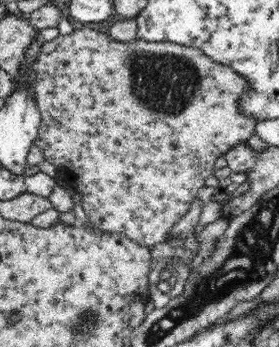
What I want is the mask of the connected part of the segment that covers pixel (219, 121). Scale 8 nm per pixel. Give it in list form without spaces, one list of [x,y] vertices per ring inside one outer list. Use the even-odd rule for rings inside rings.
[[[78,26],[70,35],[60,34],[51,41],[44,41],[38,55],[26,67],[22,64],[17,75],[24,79],[25,83],[29,83],[26,87],[29,87],[40,110],[39,134],[35,145],[42,149],[45,160],[55,165],[56,175],[65,180],[69,188],[80,194],[80,204],[89,221],[98,231],[126,234],[128,239],[143,246],[164,243],[172,237],[173,227],[188,213],[190,204],[198,196],[198,190],[205,186],[206,179],[217,169],[216,160],[235,145],[245,143],[255,132],[257,124],[256,119],[242,114],[238,109],[238,99],[251,89],[246,79],[232,68],[212,60],[201,49],[170,41],[118,41],[109,32]]]

